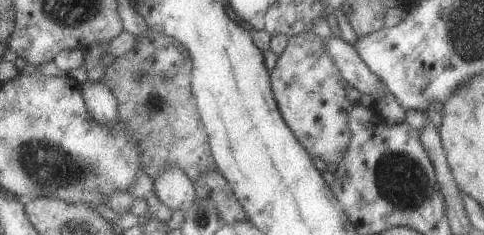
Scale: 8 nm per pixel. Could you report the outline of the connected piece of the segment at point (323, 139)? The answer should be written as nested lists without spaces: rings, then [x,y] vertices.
[[[311,31],[288,37],[285,50],[268,75],[280,115],[299,144],[312,158],[338,164],[350,143],[347,115],[354,102],[347,96],[349,86],[326,51],[324,38]]]

